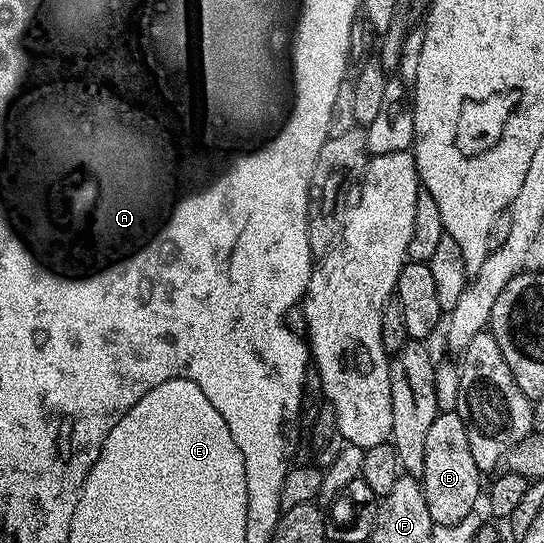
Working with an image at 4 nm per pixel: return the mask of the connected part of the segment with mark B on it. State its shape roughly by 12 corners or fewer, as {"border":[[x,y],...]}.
{"border":[[437,412],[422,484],[433,525],[466,519],[482,474],[466,423]]}

